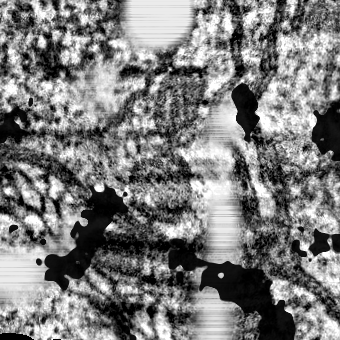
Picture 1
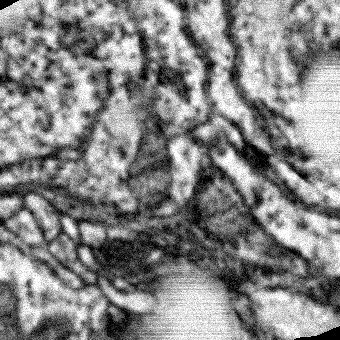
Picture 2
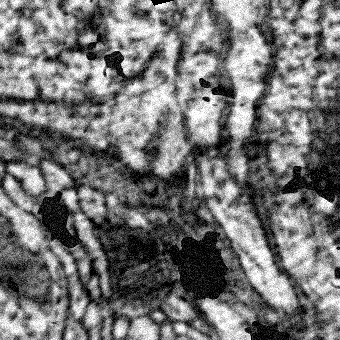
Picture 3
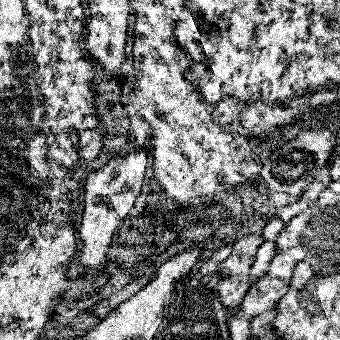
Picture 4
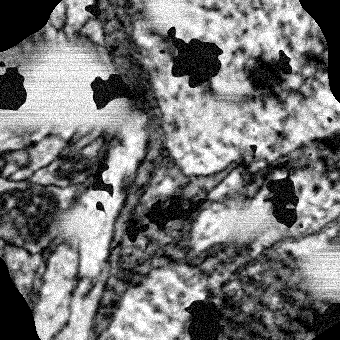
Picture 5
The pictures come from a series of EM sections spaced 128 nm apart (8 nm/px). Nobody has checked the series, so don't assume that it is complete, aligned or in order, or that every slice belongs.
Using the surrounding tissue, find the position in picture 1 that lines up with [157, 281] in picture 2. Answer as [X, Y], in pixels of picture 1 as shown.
[125, 288]

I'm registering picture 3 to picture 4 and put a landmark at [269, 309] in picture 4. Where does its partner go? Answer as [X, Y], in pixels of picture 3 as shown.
[74, 273]

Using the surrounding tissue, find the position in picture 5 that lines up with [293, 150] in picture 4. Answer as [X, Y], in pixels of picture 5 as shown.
[99, 44]

